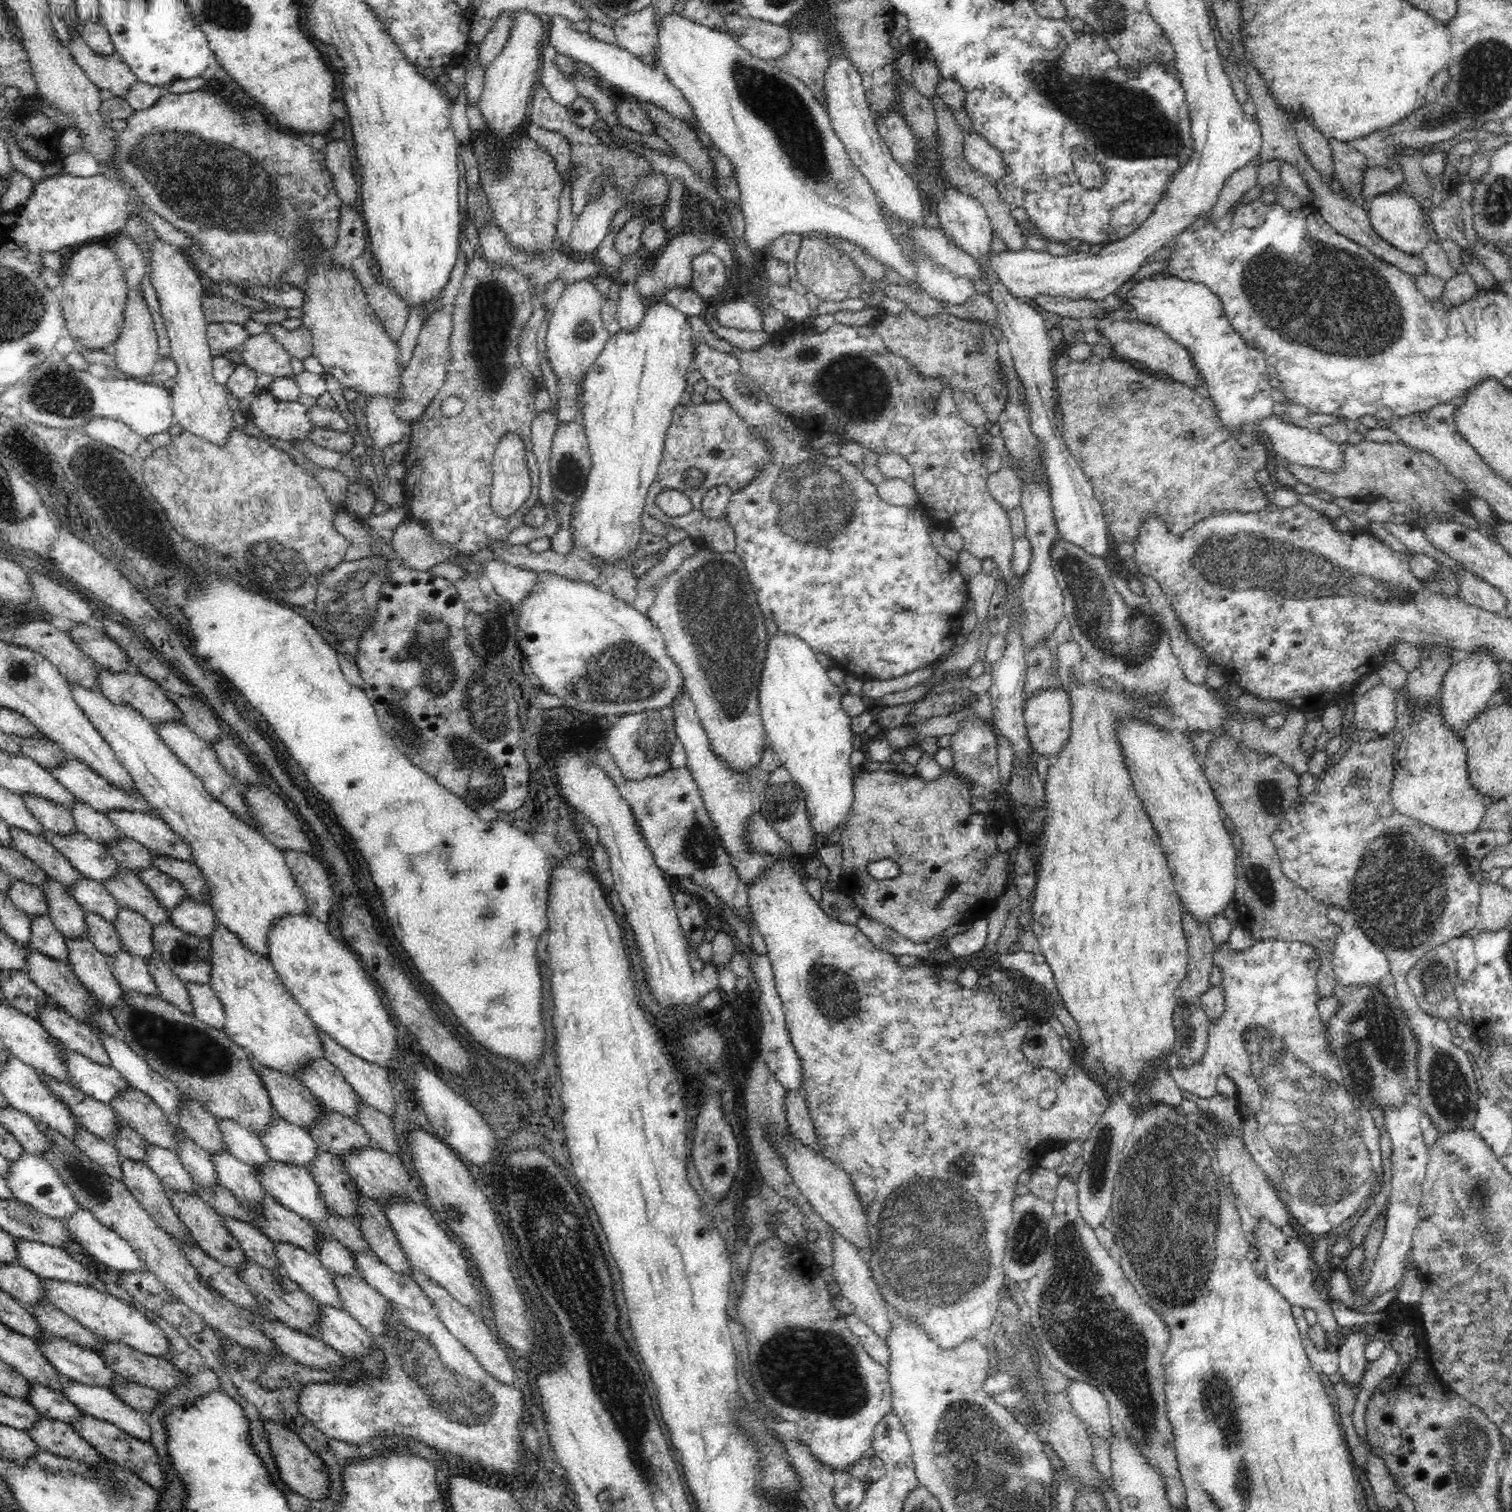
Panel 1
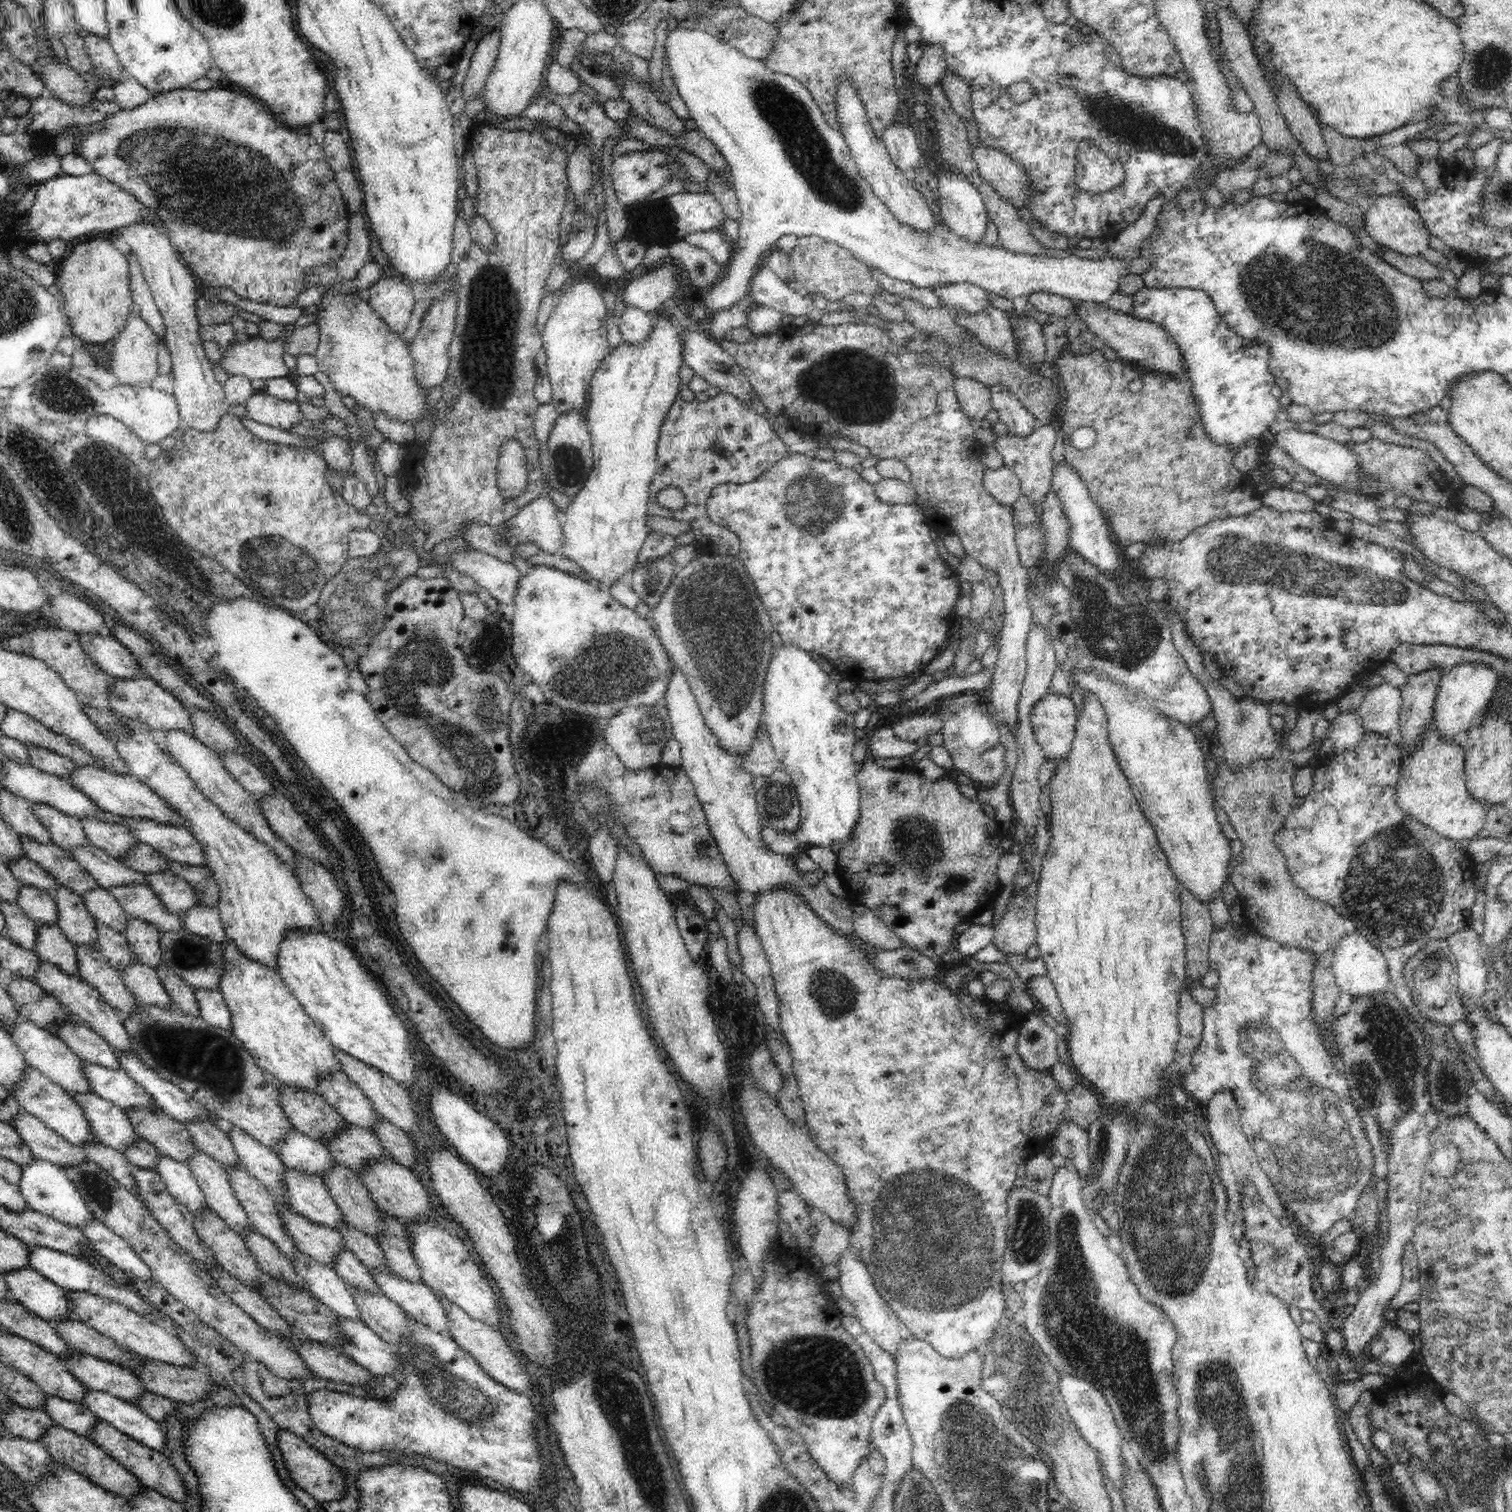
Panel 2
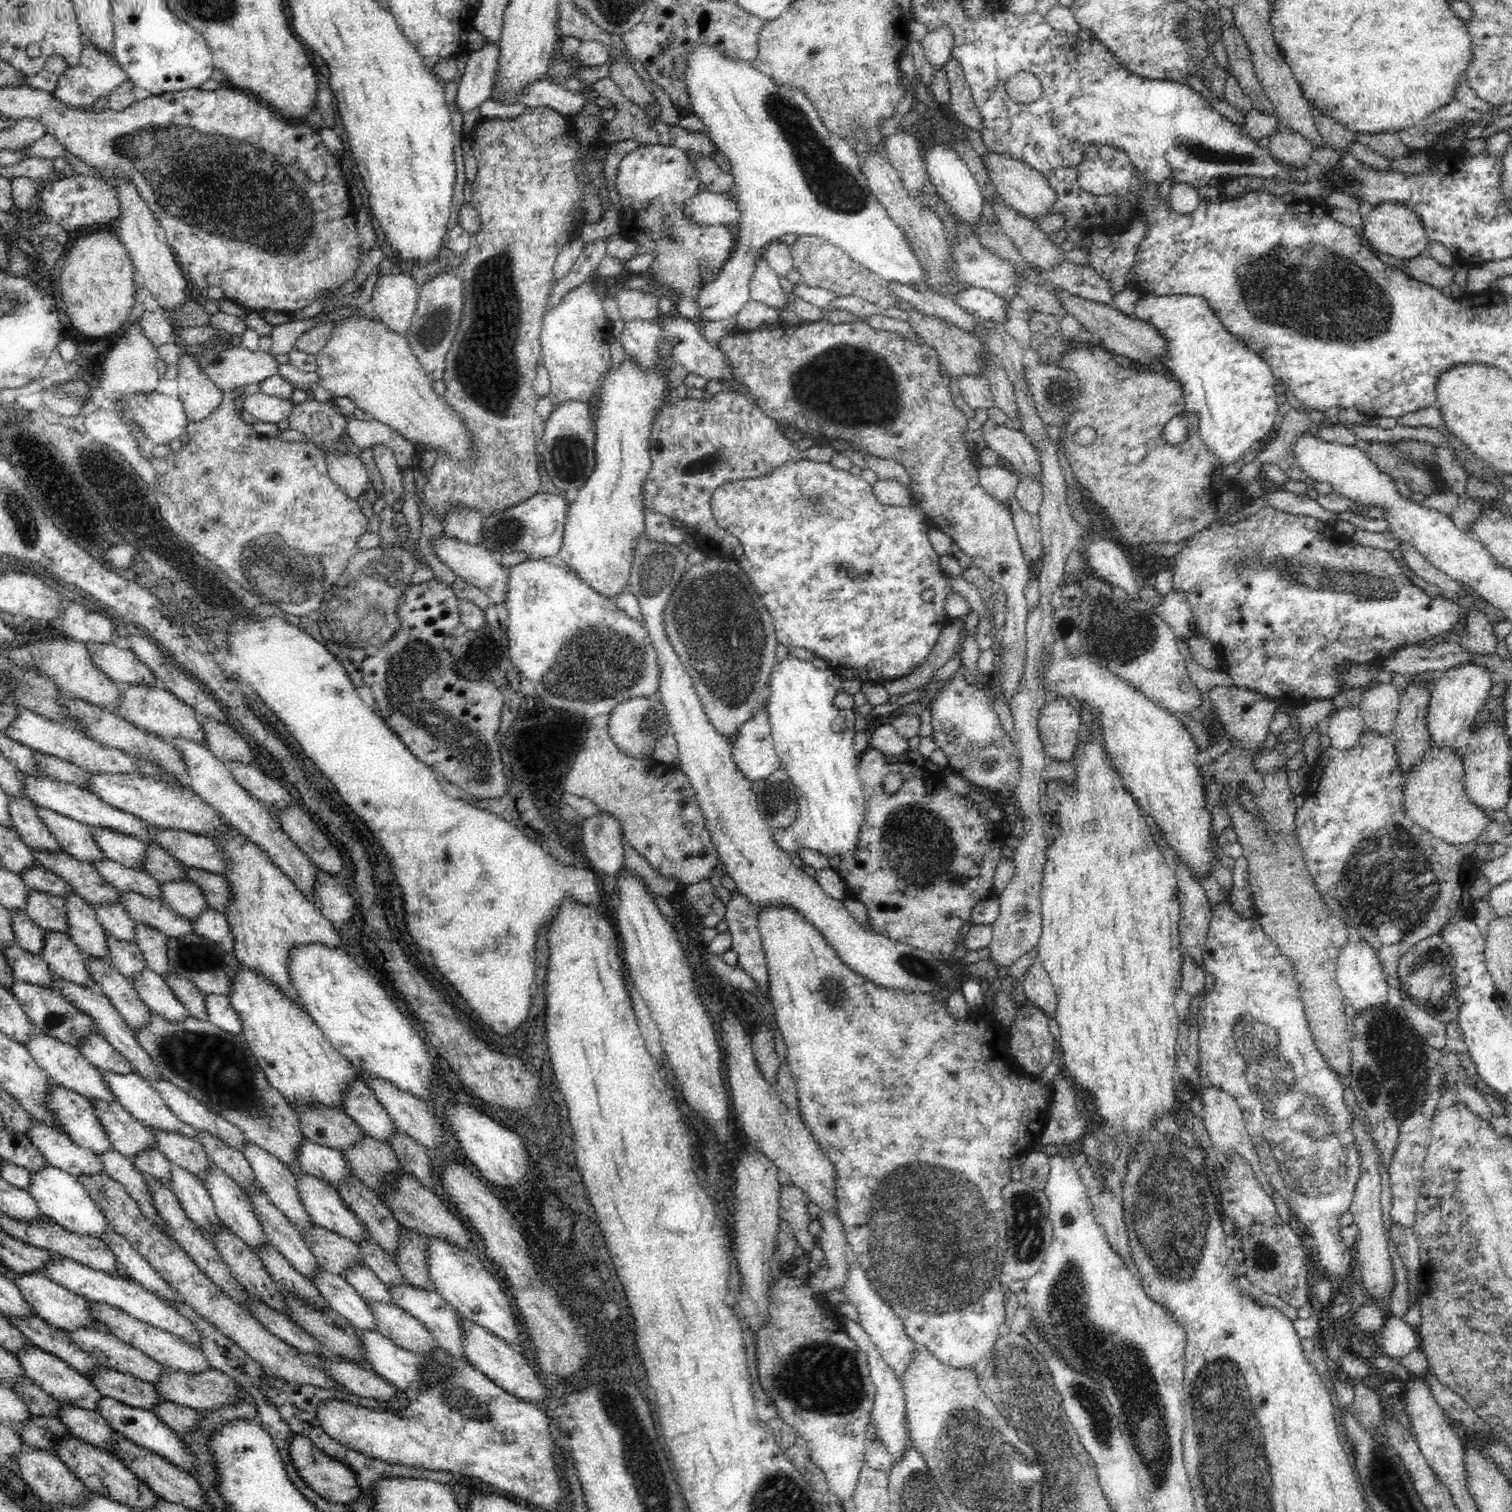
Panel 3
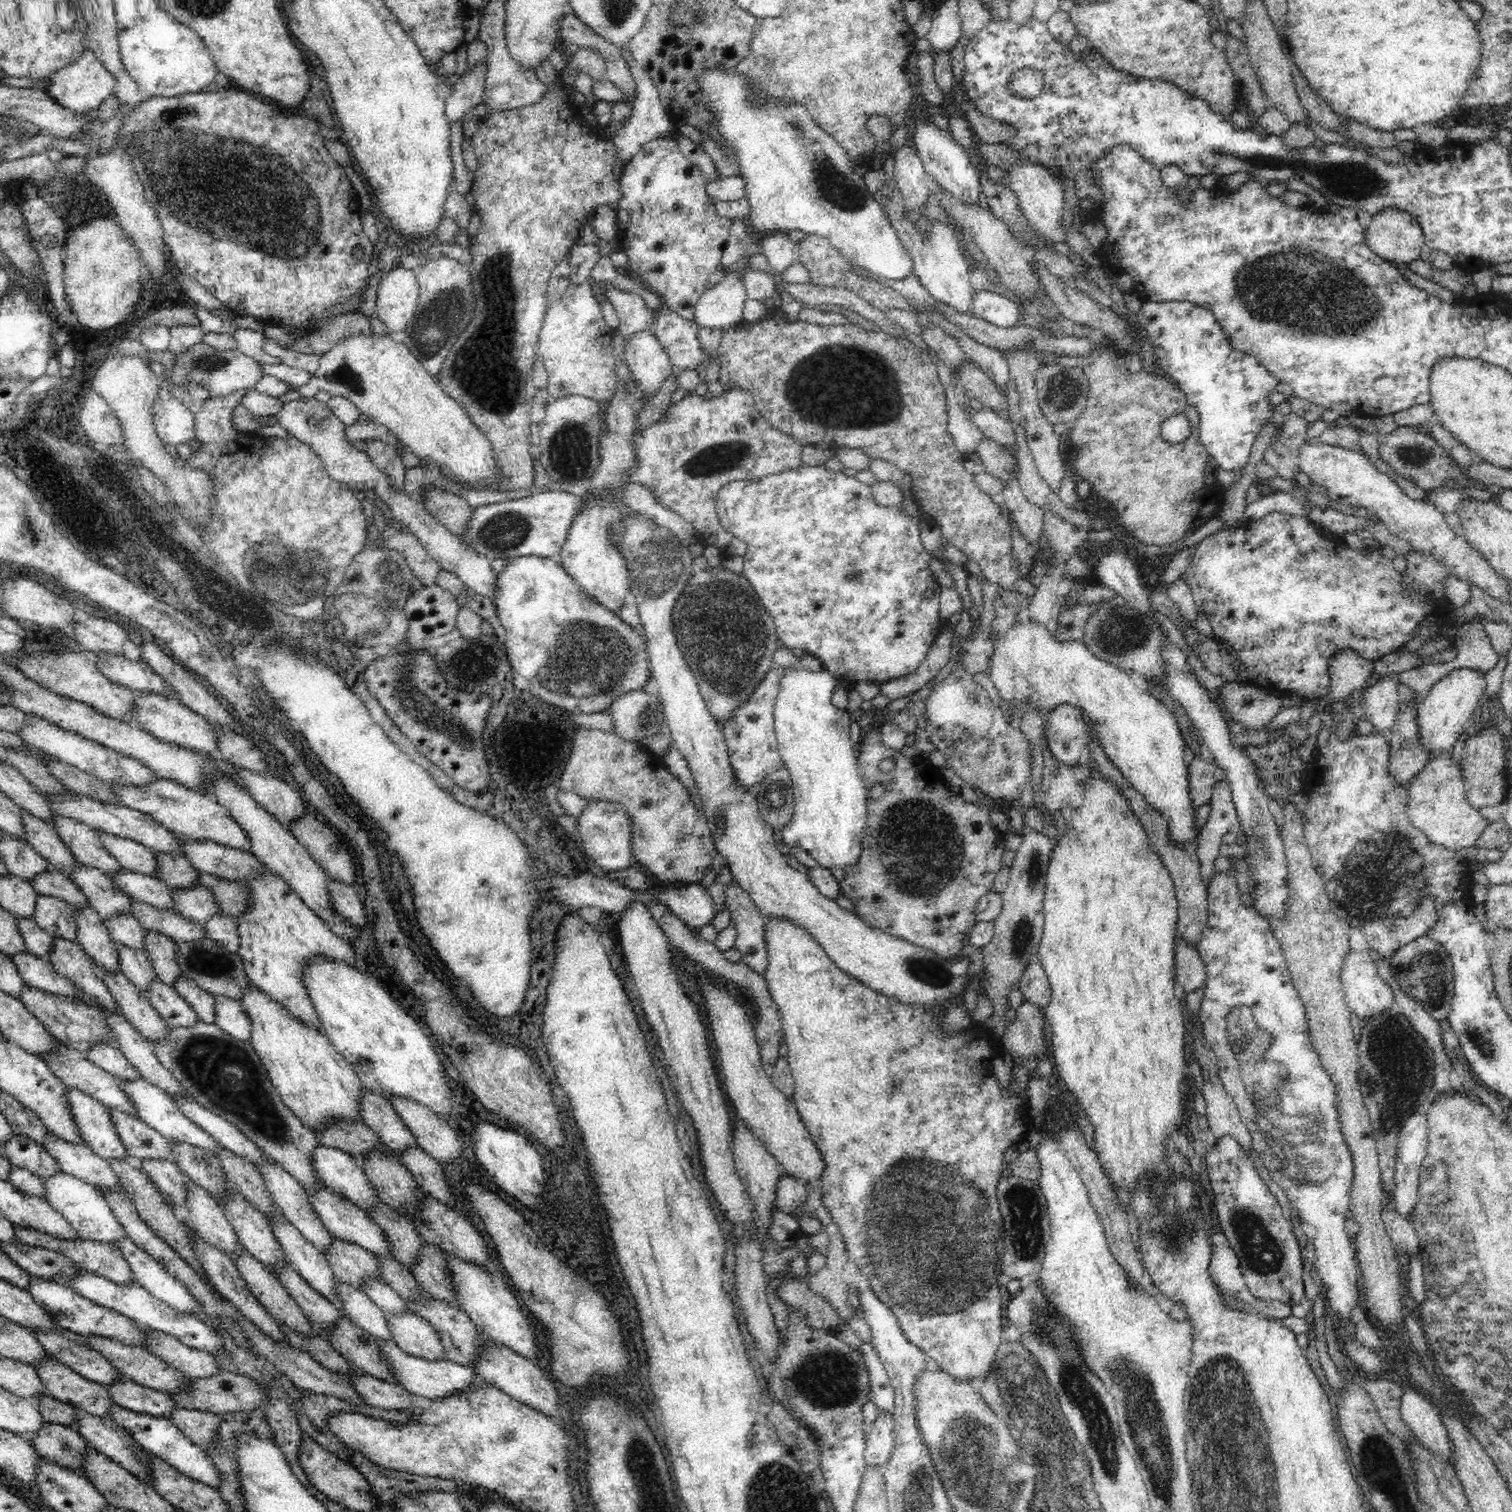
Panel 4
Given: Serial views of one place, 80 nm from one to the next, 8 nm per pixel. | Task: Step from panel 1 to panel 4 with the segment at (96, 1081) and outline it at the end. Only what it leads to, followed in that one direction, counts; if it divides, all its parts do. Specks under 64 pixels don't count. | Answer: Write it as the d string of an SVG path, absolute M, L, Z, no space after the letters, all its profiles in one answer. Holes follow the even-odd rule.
M136 1078L136 1080L121 1080L120 1087L126 1091L128 1097L132 1099L136 1111L138 1111L138 1118L148 1126L156 1129L158 1132L166 1137L170 1137L178 1142L185 1142L189 1145L196 1146L200 1149L208 1150L211 1153L218 1150L219 1142L210 1133L203 1131L202 1128L194 1124L194 1121L186 1117L178 1105L174 1103L163 1090L154 1086L150 1081L144 1078Z

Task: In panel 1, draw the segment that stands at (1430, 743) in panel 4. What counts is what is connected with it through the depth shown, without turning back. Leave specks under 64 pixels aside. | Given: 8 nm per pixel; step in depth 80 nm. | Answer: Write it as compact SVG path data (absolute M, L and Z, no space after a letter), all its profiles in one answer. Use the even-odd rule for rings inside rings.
M1481 649L1470 652L1470 655L1464 660L1451 664L1444 675L1439 693L1440 701L1442 701L1442 717L1450 730L1465 730L1475 717L1488 709L1490 698L1500 688L1499 663L1500 660L1497 660L1495 656Z

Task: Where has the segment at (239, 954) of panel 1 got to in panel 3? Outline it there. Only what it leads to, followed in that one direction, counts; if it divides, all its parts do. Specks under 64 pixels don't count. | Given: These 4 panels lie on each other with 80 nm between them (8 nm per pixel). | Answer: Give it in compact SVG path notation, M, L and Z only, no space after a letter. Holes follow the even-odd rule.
M241 962L236 976L230 980L230 990L230 1003L242 1021L241 1034L246 1039L258 1065L266 1073L269 1084L281 1092L291 1107L323 1104L328 1108L342 1110L344 1092L350 1086L350 1082L357 1080L356 1075L354 1075L354 1065L332 1046L326 1035L322 1033L322 1029L304 1007L294 1003L286 995L282 995L275 984L267 982L259 972L252 972Z

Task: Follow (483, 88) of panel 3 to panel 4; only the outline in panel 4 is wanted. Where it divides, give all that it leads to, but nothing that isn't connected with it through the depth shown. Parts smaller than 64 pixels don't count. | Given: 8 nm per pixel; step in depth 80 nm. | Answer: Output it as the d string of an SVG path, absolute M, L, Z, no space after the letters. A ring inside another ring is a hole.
M484 58L474 68L470 68L470 72L461 76L454 90L446 98L445 113L450 124L464 118L481 103L486 71L488 71L486 65L487 58Z

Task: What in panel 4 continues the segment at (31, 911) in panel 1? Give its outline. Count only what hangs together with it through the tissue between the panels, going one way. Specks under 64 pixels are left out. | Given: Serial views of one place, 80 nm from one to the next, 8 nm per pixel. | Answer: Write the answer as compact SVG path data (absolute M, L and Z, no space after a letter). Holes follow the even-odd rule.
M39 895L33 918L40 928L53 937L76 942L76 909L66 901Z

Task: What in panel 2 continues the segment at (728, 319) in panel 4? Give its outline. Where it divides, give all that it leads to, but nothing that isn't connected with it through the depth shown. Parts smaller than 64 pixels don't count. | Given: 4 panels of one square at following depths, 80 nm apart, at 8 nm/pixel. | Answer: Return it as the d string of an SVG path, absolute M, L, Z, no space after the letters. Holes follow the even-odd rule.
M676 27L667 35L664 50L674 84L688 106L697 130L715 144L730 167L741 209L738 246L727 264L726 274L697 298L708 313L722 312L736 304L743 304L746 294L749 294L750 278L757 272L764 257L782 236L790 234L797 238L812 236L833 241L849 251L854 259L872 269L878 269L890 279L919 288L932 288L939 281L968 283L1010 300L1018 296L1047 292L1075 301L1102 303L1119 290L1120 279L1130 274L1130 266L1126 266L1123 261L1125 259L1102 256L1094 261L1074 255L1068 258L1048 258L1015 254L1001 246L986 246L984 242L971 244L954 235L941 222L937 222L932 233L910 229L898 223L886 205L874 194L869 182L859 173L842 133L826 122L810 91L796 79L768 70L761 60L746 56L731 44L701 30Z

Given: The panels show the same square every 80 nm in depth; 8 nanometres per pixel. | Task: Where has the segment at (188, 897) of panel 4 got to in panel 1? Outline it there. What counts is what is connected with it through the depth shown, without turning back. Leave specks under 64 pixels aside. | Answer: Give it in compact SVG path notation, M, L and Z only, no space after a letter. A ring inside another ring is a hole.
M155 866L136 871L136 874L144 881L144 884L154 893L160 905L169 911L176 908L182 900L188 897L186 887L180 881L159 871Z

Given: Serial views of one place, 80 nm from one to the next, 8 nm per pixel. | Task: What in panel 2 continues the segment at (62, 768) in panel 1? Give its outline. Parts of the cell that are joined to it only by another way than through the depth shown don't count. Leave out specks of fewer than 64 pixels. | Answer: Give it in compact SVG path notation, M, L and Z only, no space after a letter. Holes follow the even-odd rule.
M82 766L78 767L67 780L78 791L84 792L86 796L90 797L100 809L112 812L117 815L131 816L132 818L143 818L144 820L153 820L160 824L171 824L172 826L180 826L182 819L180 813L174 811L170 807L168 801L162 799L154 789L146 784L143 784L136 776L132 774L124 774L124 776L117 776L108 770L102 770L98 767Z

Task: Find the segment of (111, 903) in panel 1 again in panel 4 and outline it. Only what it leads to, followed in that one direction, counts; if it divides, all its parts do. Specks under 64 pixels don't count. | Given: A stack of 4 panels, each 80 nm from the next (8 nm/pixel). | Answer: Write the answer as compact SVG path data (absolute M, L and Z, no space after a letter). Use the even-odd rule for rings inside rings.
M129 912L128 914L118 914L112 918L104 918L102 921L108 927L110 935L117 944L134 950L144 949L146 930L133 914Z

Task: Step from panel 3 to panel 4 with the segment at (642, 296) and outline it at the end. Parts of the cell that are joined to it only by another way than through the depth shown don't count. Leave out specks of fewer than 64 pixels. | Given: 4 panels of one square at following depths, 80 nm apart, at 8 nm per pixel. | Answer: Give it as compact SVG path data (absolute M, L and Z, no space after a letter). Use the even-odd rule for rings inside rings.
M604 286L604 294L608 302L613 304L619 317L619 333L626 343L636 332L653 330L655 310L648 308L642 297L624 292L614 286Z

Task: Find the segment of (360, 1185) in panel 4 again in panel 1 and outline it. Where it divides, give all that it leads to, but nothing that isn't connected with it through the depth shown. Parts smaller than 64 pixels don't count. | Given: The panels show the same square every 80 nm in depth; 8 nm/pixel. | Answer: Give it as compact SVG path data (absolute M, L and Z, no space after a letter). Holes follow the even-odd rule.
M277 1117L260 1136L266 1153L276 1162L296 1164L308 1169L318 1154L318 1144L310 1133L299 1125Z

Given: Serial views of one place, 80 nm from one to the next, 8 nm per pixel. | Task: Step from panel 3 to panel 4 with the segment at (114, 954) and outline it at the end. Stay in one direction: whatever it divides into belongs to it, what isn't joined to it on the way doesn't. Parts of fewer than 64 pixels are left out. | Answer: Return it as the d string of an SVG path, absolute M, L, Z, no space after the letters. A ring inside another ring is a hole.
M116 944L116 947L118 947L121 972L141 991L146 990L150 982L154 982L158 976L144 949L134 950L120 944Z

